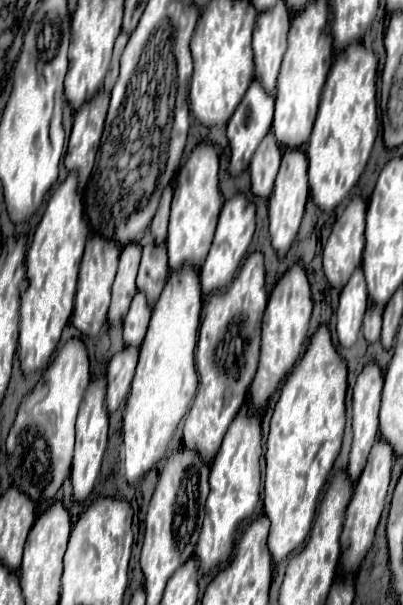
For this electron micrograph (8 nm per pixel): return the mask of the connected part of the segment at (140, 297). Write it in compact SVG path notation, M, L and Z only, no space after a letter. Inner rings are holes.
M139 291L131 303L131 309L123 323L123 339L127 347L141 347L151 319L151 307L145 301L145 295Z

